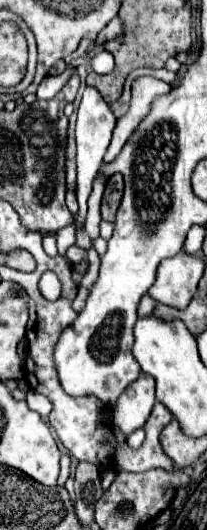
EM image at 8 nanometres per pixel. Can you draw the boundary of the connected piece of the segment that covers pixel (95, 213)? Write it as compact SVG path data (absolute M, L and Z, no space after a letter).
M97 175L93 183L93 191L89 195L89 211L87 211L87 221L85 221L85 231L89 233L91 239L99 237L99 223L101 223L101 197L105 189L107 177Z

